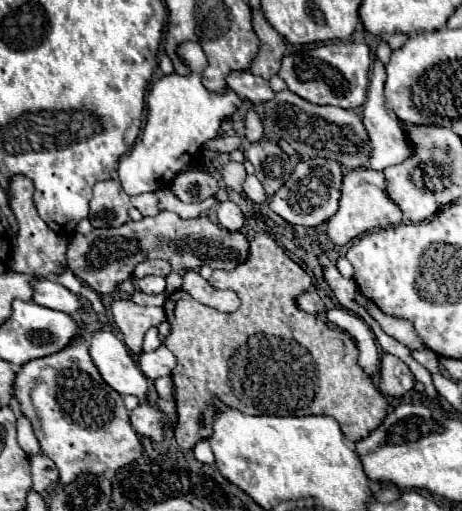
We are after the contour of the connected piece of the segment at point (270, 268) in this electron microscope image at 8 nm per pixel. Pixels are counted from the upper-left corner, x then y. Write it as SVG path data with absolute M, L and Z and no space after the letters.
M255 233L249 239L247 259L231 271L213 271L209 283L213 287L233 289L241 299L241 307L235 313L219 313L207 305L201 305L183 289L171 293L163 305L171 325L171 333L163 343L177 359L171 379L175 385L175 403L179 415L179 425L175 427L175 439L179 447L193 449L197 441L211 435L213 411L207 407L211 397L221 397L225 405L247 415L329 415L341 425L343 435L351 443L361 441L373 429L377 429L377 425L381 425L387 415L389 401L359 365L359 349L355 339L339 327L329 327L317 315L297 309L297 295L309 291L313 279L269 233Z

